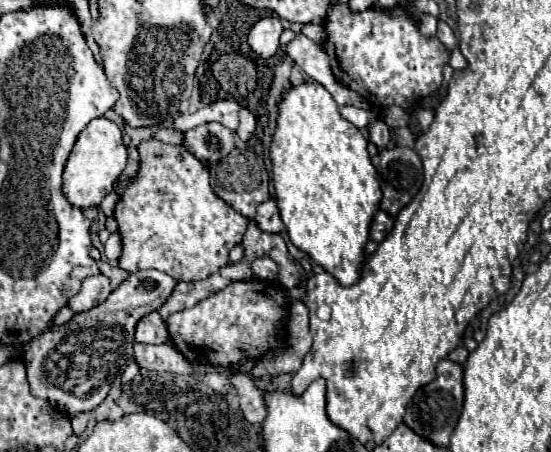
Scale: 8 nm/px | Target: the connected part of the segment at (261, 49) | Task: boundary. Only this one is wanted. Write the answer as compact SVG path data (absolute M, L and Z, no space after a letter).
M267 17L255 23L249 31L249 45L261 57L273 57L279 49L279 37L283 33L283 25L279 17Z

